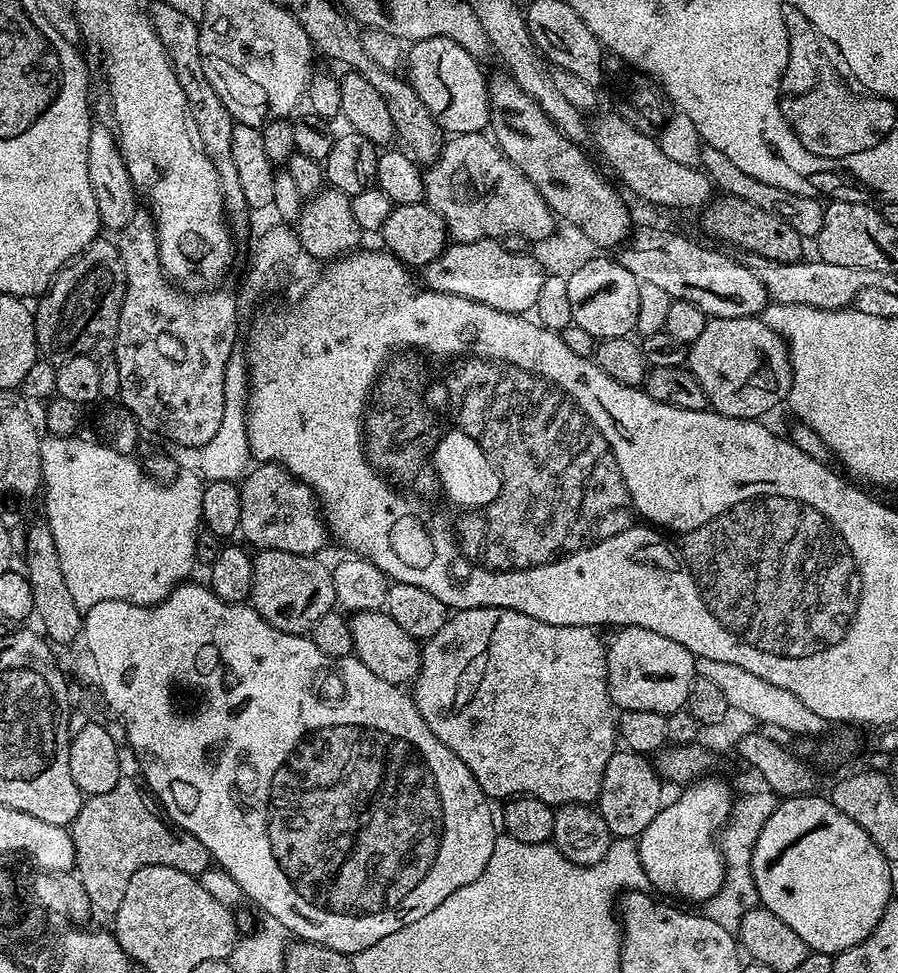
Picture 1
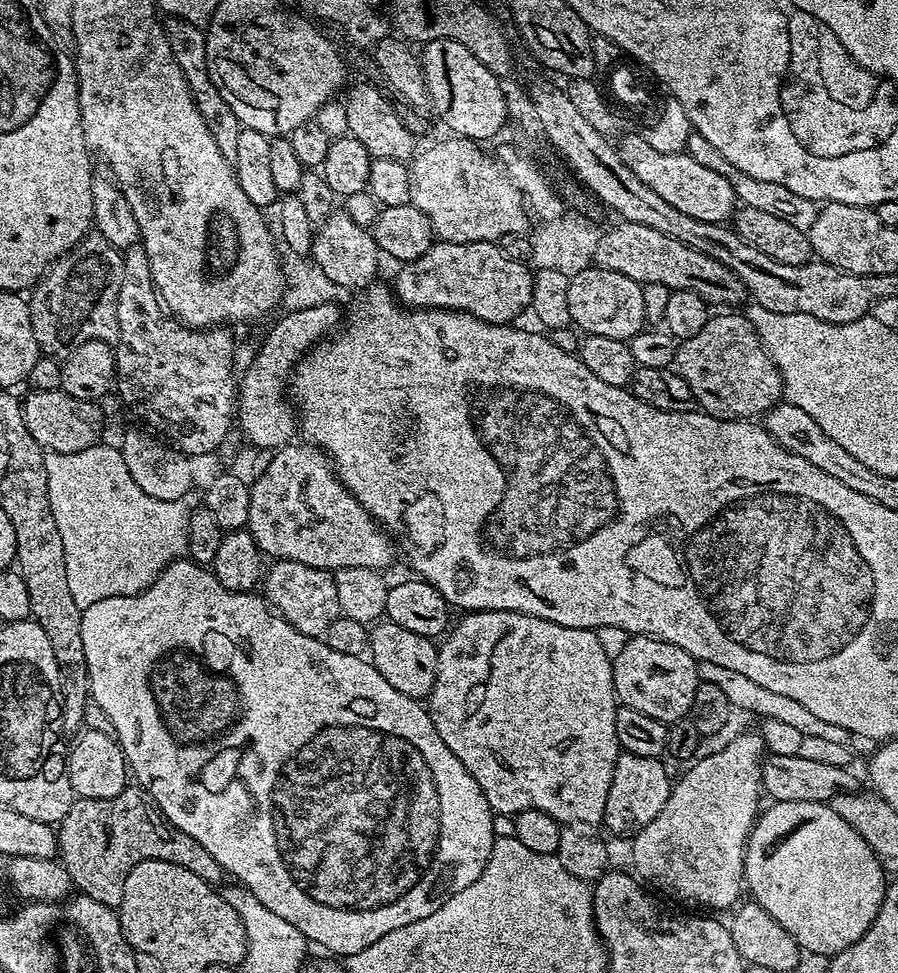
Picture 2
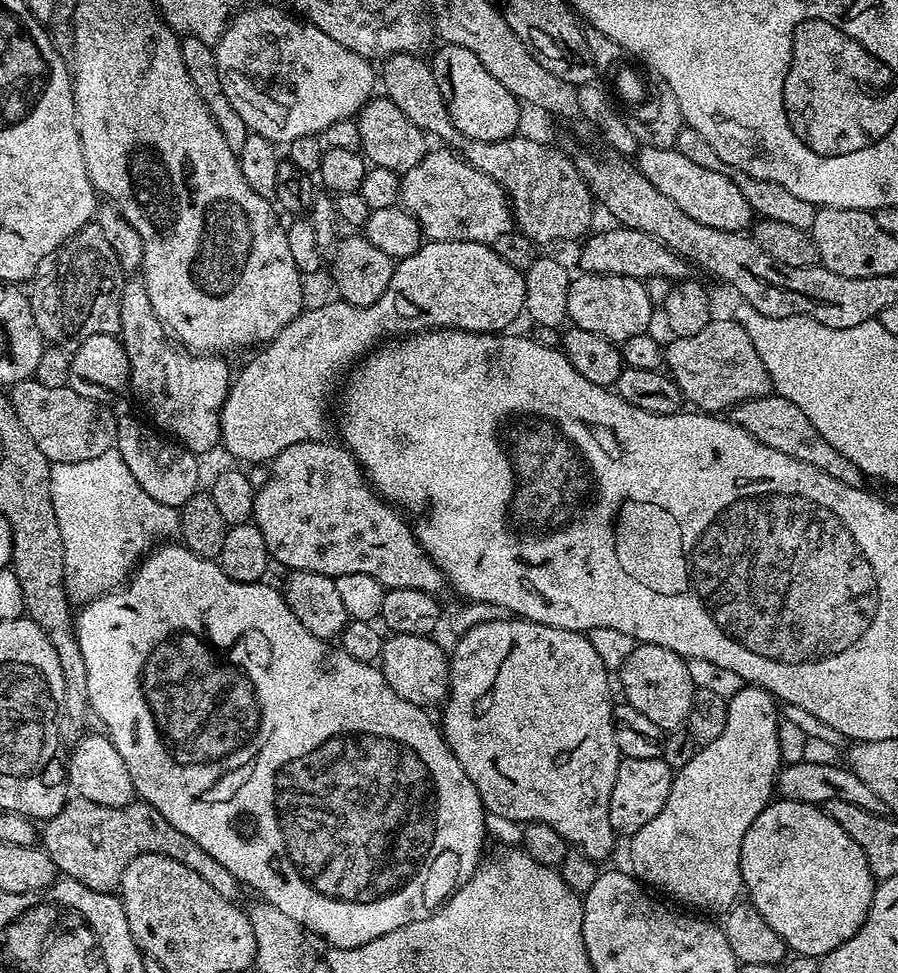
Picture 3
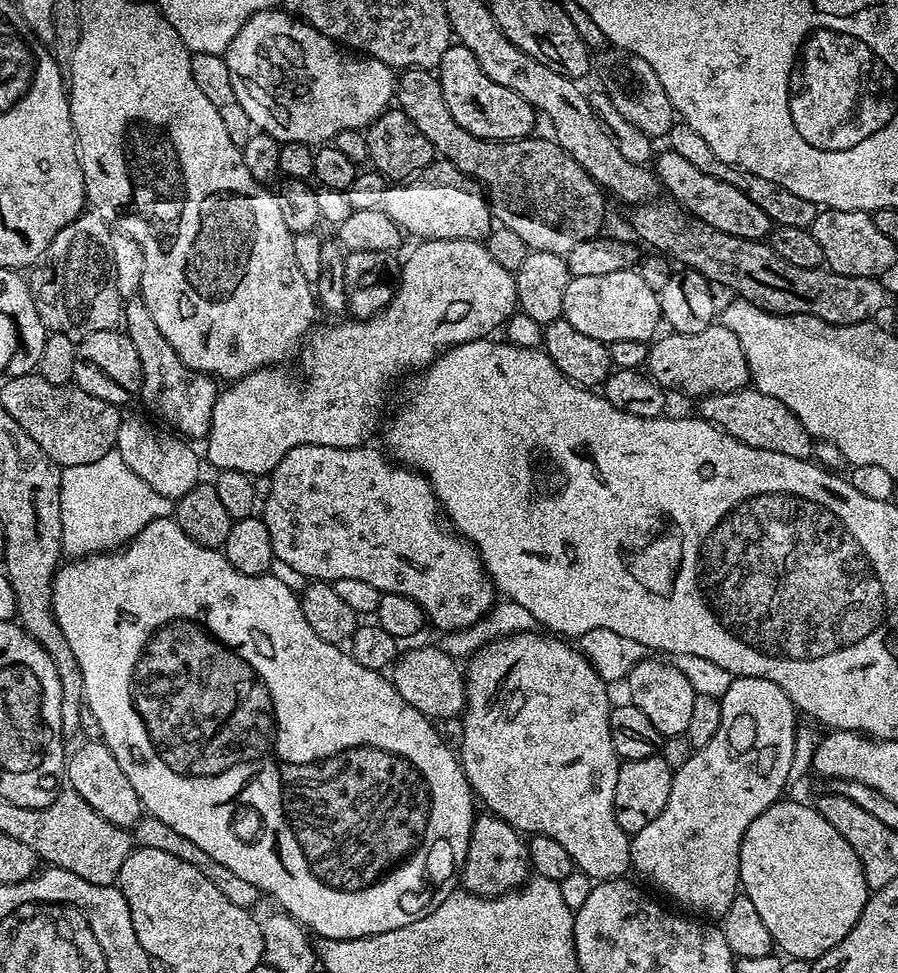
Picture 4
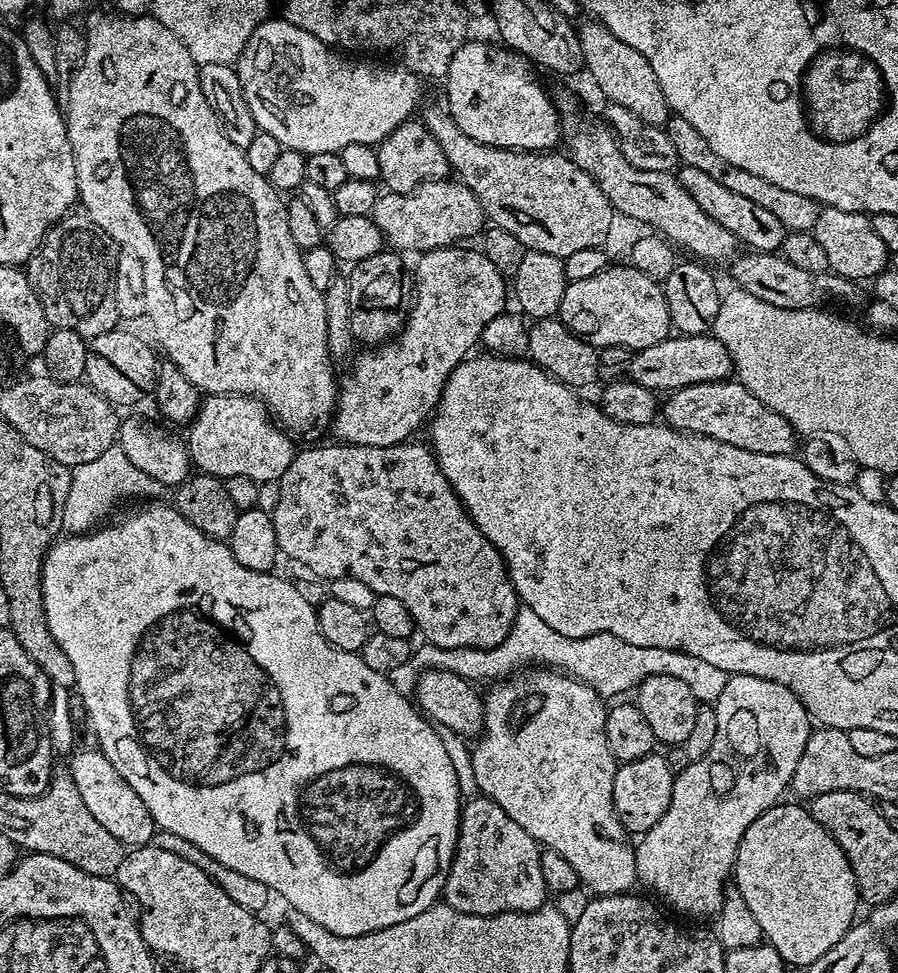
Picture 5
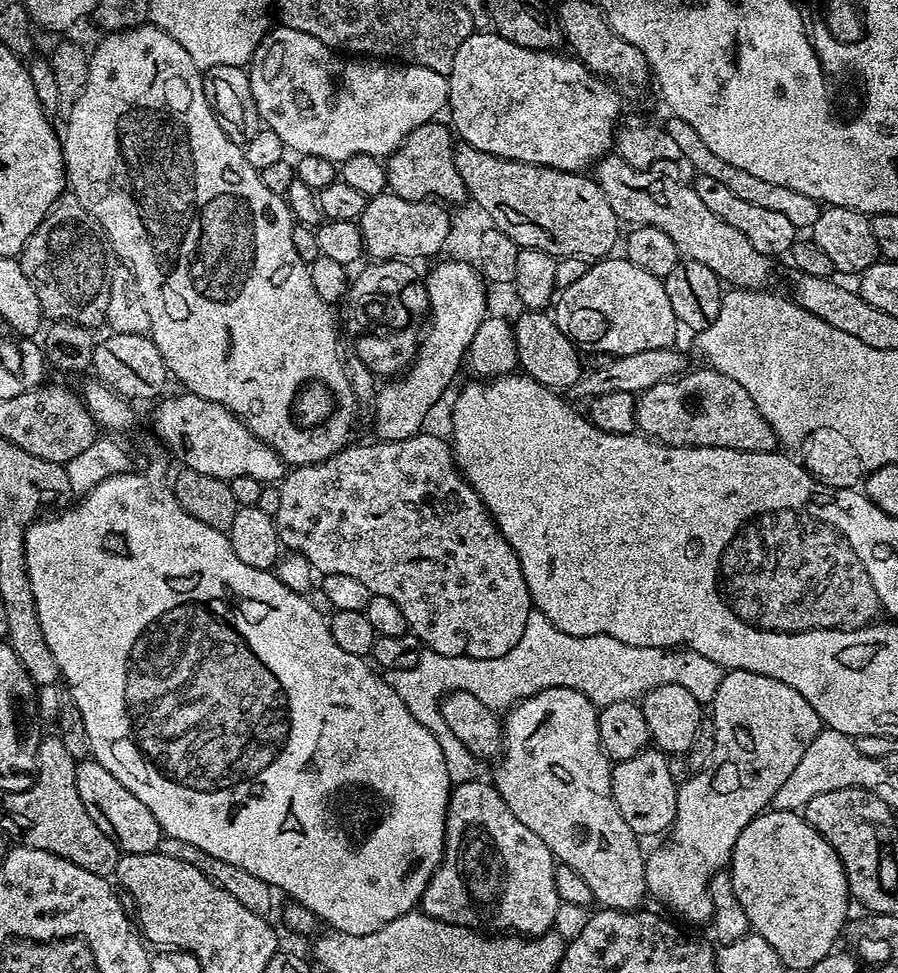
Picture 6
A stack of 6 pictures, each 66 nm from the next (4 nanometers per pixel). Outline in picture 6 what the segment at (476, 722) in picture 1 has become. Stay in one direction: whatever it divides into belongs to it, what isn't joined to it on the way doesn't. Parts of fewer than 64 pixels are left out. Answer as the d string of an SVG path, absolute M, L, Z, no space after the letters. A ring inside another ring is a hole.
M547 688L541 692L535 692L532 696L527 696L524 700L519 700L518 703L507 709L502 716L502 731L504 742L494 783L498 794L502 794L502 802L506 802L506 806L510 806L510 814L514 814L514 818L518 818L518 822L522 822L522 826L534 830L534 834L538 834L538 838L542 838L542 842L546 842L546 846L559 863L570 866L570 870L575 870L579 874L582 882L586 882L586 886L590 886L592 899L597 905L621 910L639 909L643 905L640 903L643 902L644 896L646 897L648 892L646 874L644 873L646 852L645 849L640 849L641 841L634 834L634 830L630 830L630 826L626 826L626 818L622 818L622 814L618 814L618 806L612 797L613 761L609 760L602 750L602 742L598 738L598 709L596 705L590 702L590 698L586 698L586 694L573 688Z

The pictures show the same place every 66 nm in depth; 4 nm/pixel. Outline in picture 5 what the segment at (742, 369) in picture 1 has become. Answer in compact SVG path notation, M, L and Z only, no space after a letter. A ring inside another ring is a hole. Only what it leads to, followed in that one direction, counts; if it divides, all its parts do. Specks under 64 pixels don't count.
M672 334L662 342L654 342L654 346L633 351L626 376L627 379L638 382L640 386L646 386L651 392L668 394L677 388L685 388L698 382L727 380L733 372L730 354L717 336Z

